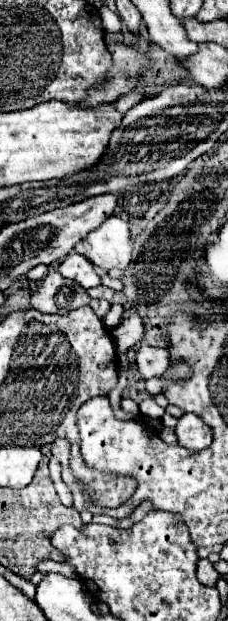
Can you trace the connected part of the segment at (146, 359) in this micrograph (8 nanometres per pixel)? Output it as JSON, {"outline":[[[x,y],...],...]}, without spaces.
{"outline":[[[142,345],[136,355],[136,365],[138,365],[138,371],[144,379],[160,377],[170,365],[170,353],[168,353],[168,349]]]}

